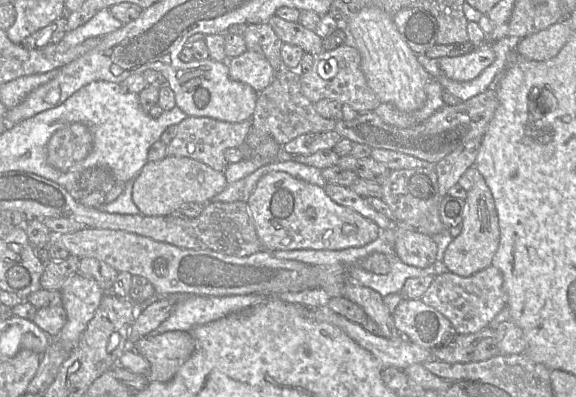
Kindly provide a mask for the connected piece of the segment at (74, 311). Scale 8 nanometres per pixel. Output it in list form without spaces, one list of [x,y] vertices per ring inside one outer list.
[[[77,272],[65,282],[60,293],[67,320],[58,338],[70,352],[93,318],[105,292],[94,279]]]

